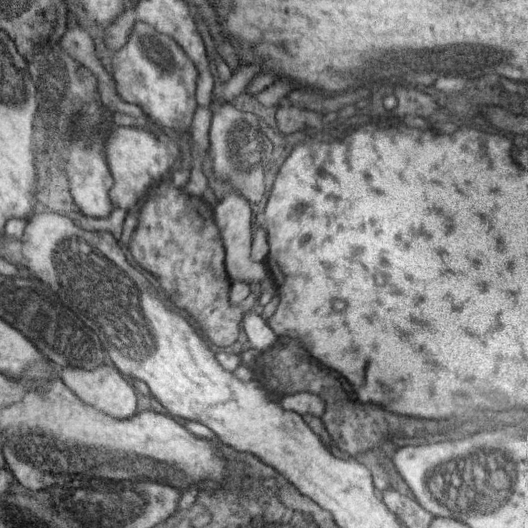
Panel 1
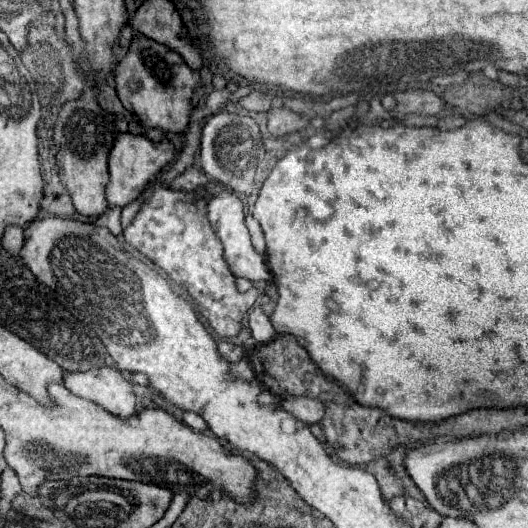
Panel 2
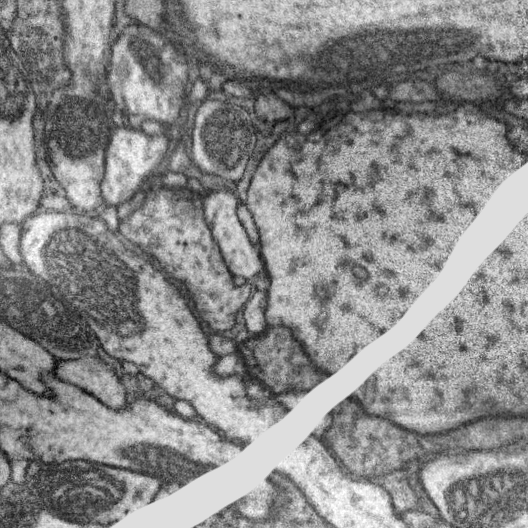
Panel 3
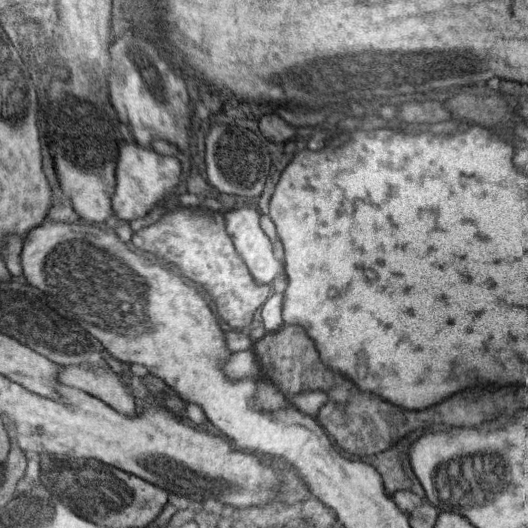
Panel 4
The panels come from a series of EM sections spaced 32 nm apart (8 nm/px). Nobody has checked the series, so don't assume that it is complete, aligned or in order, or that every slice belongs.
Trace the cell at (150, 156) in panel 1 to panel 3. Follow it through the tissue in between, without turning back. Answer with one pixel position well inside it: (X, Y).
(131, 155)

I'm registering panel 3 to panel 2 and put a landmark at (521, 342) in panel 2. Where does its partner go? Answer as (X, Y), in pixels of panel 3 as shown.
(527, 350)

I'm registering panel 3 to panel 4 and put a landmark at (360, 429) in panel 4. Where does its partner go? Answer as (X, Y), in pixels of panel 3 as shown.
(368, 451)

